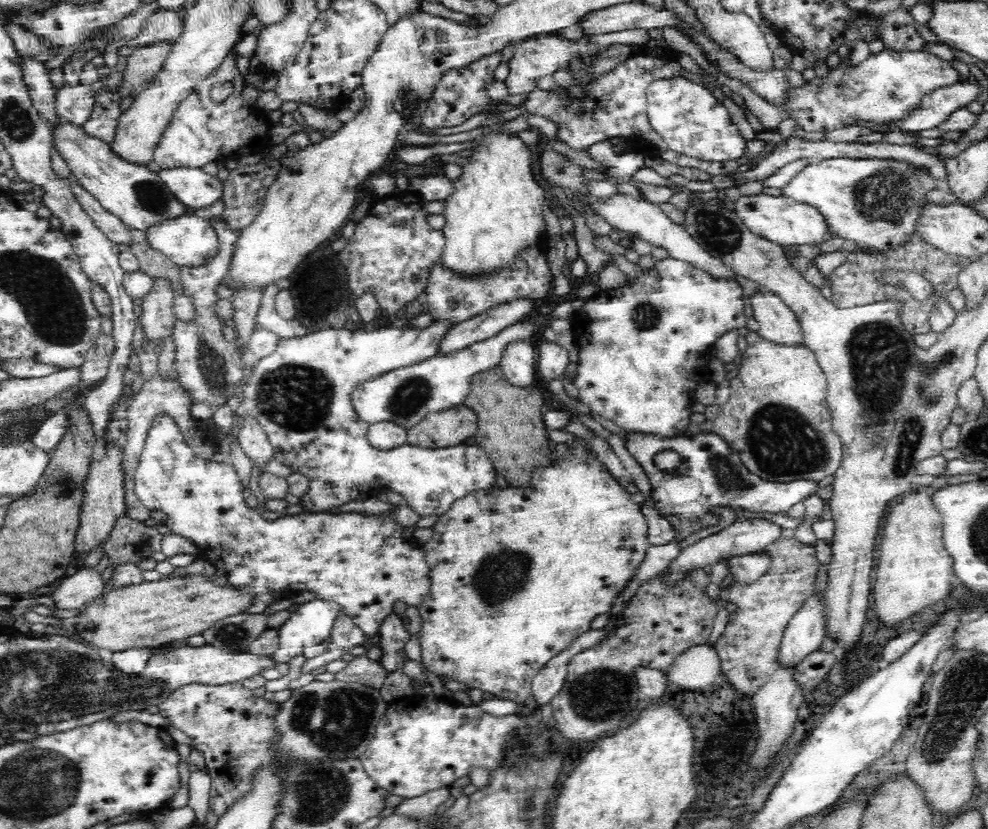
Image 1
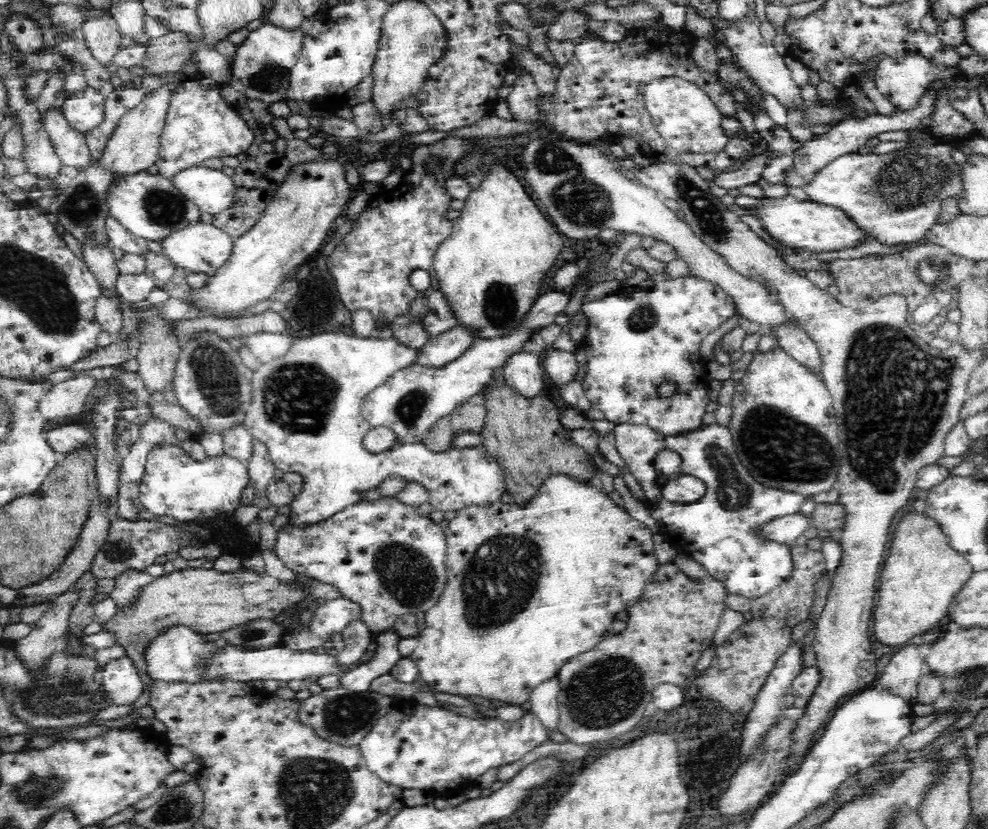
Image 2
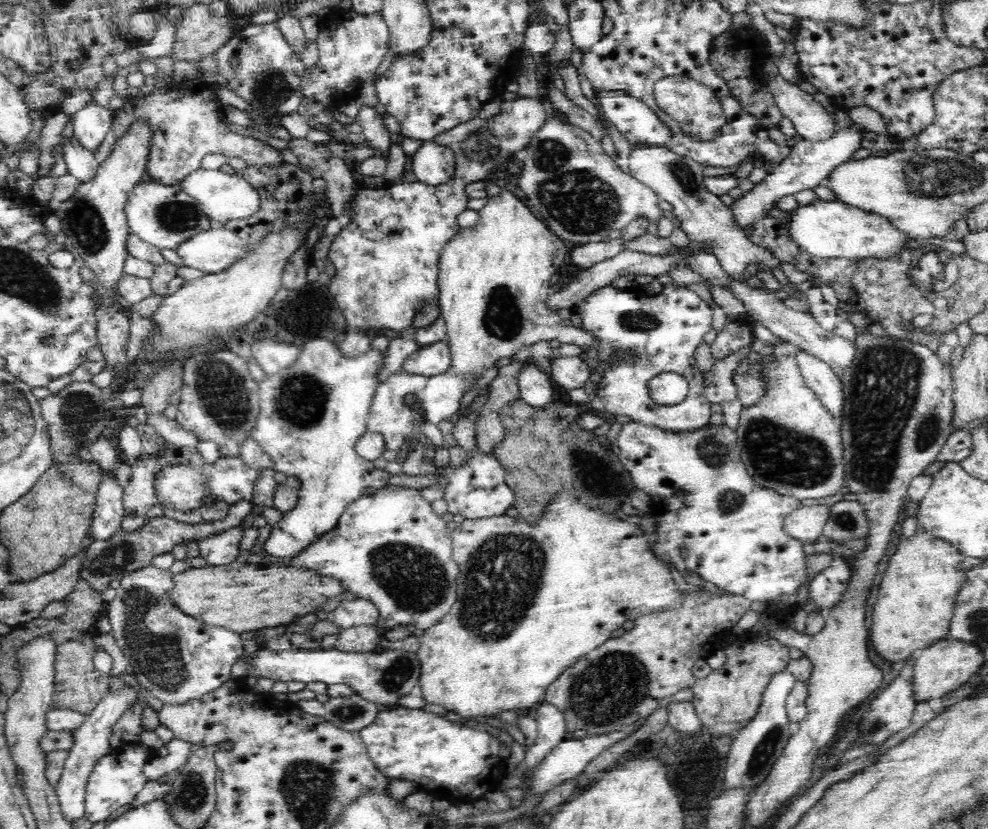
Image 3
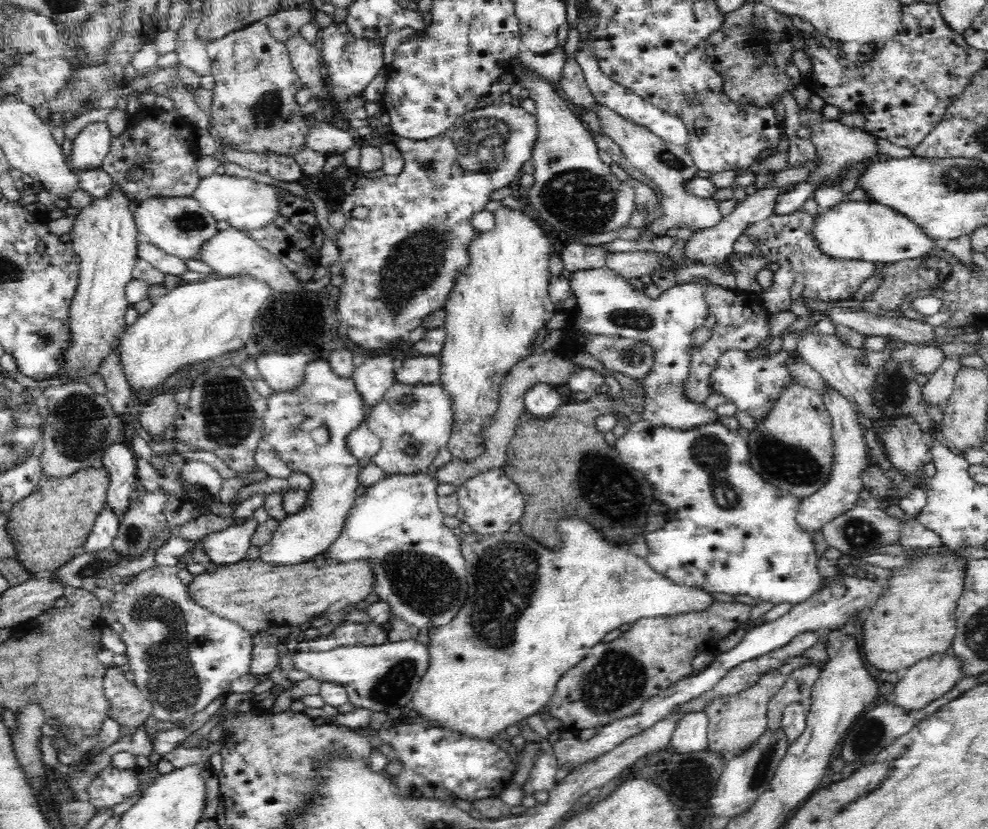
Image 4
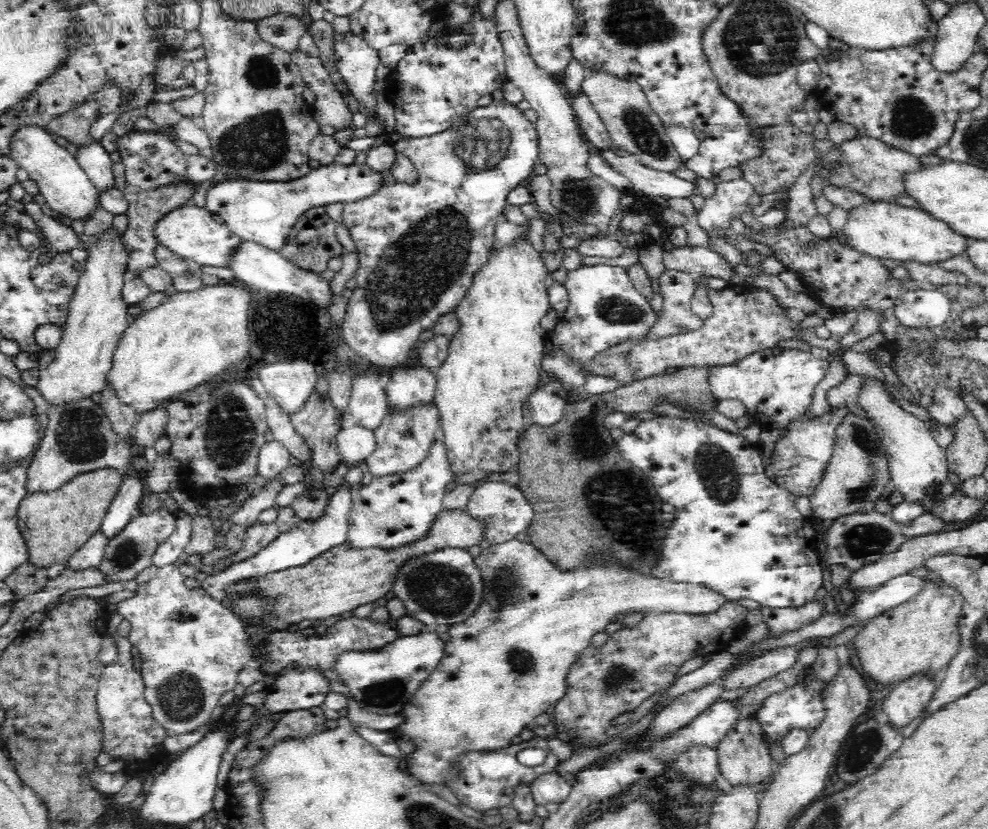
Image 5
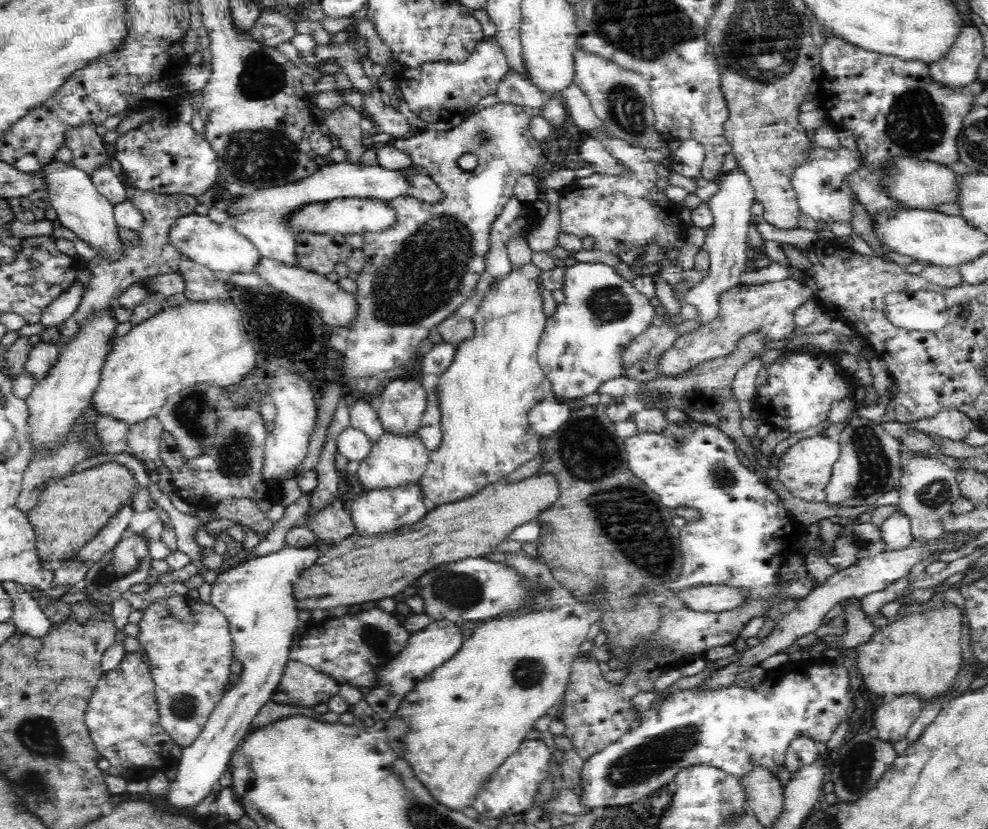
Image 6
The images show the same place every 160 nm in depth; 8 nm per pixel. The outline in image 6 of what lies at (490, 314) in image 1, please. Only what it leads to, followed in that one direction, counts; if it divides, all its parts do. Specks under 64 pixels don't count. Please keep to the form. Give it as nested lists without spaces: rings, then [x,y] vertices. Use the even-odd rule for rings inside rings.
[[[400,376],[386,381],[378,393],[379,418],[384,431],[416,433],[427,407],[427,393],[420,379]]]

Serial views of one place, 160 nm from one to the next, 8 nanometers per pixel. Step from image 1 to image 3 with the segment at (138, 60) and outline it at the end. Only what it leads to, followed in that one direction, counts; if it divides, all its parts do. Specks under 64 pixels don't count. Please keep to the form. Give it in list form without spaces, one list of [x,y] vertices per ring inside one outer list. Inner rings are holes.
[[[188,2],[177,22],[176,44],[170,54],[173,60],[199,60],[202,56],[215,53],[234,32],[237,32],[250,20],[250,16],[242,17],[240,20],[229,20],[227,10],[226,15],[216,15],[214,5],[211,3],[199,5],[196,2]]]

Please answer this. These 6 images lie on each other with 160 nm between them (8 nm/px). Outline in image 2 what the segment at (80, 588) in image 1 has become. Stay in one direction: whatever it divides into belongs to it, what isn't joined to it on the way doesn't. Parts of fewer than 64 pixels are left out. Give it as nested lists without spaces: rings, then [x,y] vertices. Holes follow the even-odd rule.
[[[72,586],[64,594],[52,599],[53,605],[31,625],[30,633],[14,641],[17,654],[29,672],[38,672],[54,651],[61,650],[61,639],[69,629],[69,616],[77,599],[77,588]]]

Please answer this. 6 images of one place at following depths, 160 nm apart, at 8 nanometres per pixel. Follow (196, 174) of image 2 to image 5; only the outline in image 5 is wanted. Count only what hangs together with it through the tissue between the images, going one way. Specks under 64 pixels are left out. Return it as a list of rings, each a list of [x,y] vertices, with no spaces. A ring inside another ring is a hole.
[[[332,163],[312,169],[309,174],[292,181],[265,182],[250,179],[231,179],[212,183],[208,190],[205,210],[224,220],[224,225],[243,242],[257,243],[272,251],[282,251],[287,244],[292,226],[304,212],[315,207],[326,207],[334,203],[357,202],[376,193],[383,186],[380,172],[371,170],[362,164],[342,166]]]

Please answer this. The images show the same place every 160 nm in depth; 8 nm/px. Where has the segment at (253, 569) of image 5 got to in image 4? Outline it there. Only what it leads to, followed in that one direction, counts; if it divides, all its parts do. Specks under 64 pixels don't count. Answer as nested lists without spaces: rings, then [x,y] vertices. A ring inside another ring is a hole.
[[[314,360],[303,368],[303,378],[296,385],[294,392],[282,391],[282,394],[272,394],[268,400],[268,414],[265,414],[263,422],[264,440],[278,450],[280,459],[286,463],[292,472],[302,472],[312,479],[312,488],[307,491],[307,500],[298,514],[289,514],[280,520],[278,528],[271,535],[270,540],[261,546],[260,556],[264,562],[274,566],[292,566],[310,560],[314,556],[321,556],[330,546],[346,522],[347,514],[352,508],[358,488],[358,473],[360,468],[356,466],[354,457],[348,447],[348,436],[357,429],[366,418],[364,398],[357,390],[356,381],[352,376],[344,378],[332,372],[326,360]],[[325,426],[329,431],[329,441],[324,445],[318,445],[312,439],[310,432],[315,428]]]

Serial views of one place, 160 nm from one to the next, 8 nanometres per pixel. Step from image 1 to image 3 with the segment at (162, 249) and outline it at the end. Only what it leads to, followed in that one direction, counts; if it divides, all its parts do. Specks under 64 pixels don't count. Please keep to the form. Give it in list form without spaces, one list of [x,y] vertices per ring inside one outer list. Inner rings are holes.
[[[225,226],[218,230],[200,231],[179,244],[178,254],[184,264],[202,270],[206,274],[216,274],[226,270],[231,263],[244,258],[252,244],[238,237]]]

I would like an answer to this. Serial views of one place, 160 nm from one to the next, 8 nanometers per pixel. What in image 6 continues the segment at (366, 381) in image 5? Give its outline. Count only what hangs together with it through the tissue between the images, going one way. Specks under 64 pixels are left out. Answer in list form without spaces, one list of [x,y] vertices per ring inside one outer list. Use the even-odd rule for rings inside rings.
[[[360,398],[350,409],[349,423],[351,427],[362,431],[370,439],[370,442],[374,444],[375,440],[384,431],[379,418],[377,403],[373,400],[368,402],[368,400]]]

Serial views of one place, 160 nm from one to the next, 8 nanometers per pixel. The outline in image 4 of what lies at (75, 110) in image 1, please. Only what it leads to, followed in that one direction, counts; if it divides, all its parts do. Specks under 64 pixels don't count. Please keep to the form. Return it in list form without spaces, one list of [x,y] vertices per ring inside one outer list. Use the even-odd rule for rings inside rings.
[[[95,122],[84,127],[73,140],[71,162],[74,169],[88,171],[101,168],[112,138],[105,122]]]

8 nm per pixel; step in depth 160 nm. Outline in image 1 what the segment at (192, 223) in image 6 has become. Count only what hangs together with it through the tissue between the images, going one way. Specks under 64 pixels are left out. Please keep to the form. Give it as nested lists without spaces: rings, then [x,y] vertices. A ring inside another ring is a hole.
[[[58,119],[57,123],[50,123],[48,127],[51,132],[51,144],[54,144],[62,160],[66,161],[68,169],[80,186],[92,194],[106,211],[120,219],[128,229],[146,232],[151,224],[186,215],[187,207],[171,194],[171,190],[163,185],[157,172],[149,170],[148,166],[126,162],[108,143],[86,134],[83,127],[78,127],[76,123]]]

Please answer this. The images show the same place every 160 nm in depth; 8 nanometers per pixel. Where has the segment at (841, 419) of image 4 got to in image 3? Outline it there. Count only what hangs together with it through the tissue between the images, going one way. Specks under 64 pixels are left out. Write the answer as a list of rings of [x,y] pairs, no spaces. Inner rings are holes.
[[[798,350],[796,361],[806,386],[810,387],[834,418],[843,418],[842,381],[829,364]],[[816,504],[792,511],[782,524],[784,532],[795,542],[816,543],[822,539],[823,528],[830,514],[830,506]]]

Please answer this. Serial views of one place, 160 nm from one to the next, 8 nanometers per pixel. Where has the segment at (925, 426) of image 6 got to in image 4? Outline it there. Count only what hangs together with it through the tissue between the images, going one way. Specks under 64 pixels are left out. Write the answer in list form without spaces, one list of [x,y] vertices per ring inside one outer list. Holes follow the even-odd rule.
[[[953,356],[944,358],[942,364],[929,376],[928,382],[925,382],[922,388],[924,401],[938,403],[938,407],[942,410],[947,407],[948,400],[954,392],[954,376],[960,368],[962,368],[960,360],[956,360]]]

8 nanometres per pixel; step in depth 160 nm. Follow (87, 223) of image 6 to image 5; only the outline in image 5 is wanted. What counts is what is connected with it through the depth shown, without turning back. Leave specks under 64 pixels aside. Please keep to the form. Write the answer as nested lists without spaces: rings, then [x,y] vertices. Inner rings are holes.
[[[35,124],[20,126],[12,142],[9,143],[10,156],[20,169],[30,175],[30,179],[38,183],[40,194],[46,199],[48,206],[56,213],[64,215],[71,221],[86,221],[100,206],[99,192],[78,165],[73,150],[62,147],[52,138],[52,132]]]

